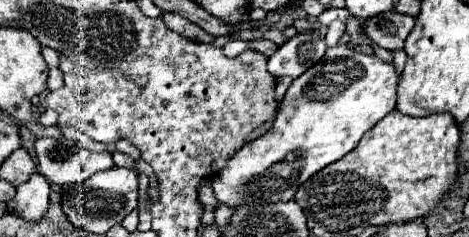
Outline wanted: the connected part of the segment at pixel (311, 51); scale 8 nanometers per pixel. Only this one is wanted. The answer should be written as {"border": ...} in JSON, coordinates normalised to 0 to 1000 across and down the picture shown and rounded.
{"border":[[[659,131],[638,139],[638,148],[629,148],[629,156],[620,156],[616,173],[608,173],[608,181],[574,241],[574,308],[586,316],[591,333],[595,333],[595,325],[608,325],[608,316],[633,333],[633,325],[646,316],[659,283],[667,283],[680,249],[689,249],[693,207],[697,207],[697,198],[693,198],[693,173],[689,173],[676,139],[659,139]]]}

